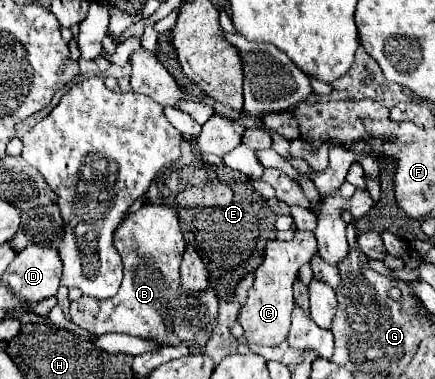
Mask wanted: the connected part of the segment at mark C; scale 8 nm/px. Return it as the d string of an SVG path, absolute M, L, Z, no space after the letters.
M298 230L292 240L268 240L264 250L264 260L254 272L254 286L248 292L246 302L238 310L238 322L244 328L244 340L262 346L278 346L286 340L290 330L290 312L294 306L292 282L298 276L302 264L310 262L316 254L314 232Z

